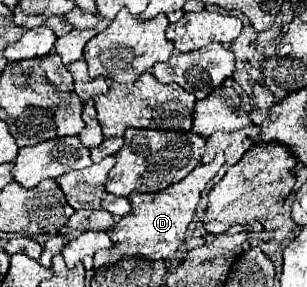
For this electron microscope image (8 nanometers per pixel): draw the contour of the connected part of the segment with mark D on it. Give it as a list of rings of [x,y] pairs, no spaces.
[[[216,155],[212,163],[198,165],[188,177],[178,181],[176,185],[170,185],[156,193],[132,193],[128,195],[128,201],[132,205],[132,211],[124,215],[114,229],[110,231],[112,249],[98,251],[94,255],[94,269],[100,269],[106,263],[120,261],[124,257],[146,257],[146,259],[168,259],[172,257],[178,247],[184,243],[184,233],[188,223],[194,217],[196,205],[200,201],[200,193],[204,191],[206,183],[216,175],[216,171],[224,165],[224,157]]]

